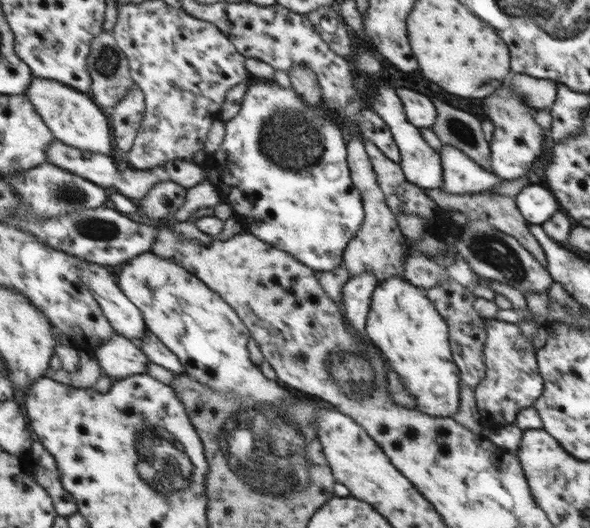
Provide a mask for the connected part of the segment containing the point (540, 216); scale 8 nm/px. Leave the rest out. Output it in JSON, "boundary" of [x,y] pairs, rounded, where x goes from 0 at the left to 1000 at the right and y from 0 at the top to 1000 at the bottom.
{"boundary":[[[897,347],[875,367],[871,384],[892,422],[914,428],[944,403],[944,381],[937,369],[905,347]]]}

